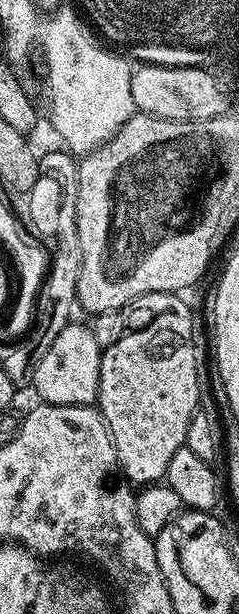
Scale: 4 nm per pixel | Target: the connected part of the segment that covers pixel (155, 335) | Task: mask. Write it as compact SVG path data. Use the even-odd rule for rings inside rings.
M145 294L138 298L136 309L158 310L158 314L138 330L126 329L115 344L104 347L101 356L95 406L109 427L120 473L133 484L157 484L164 479L171 456L185 445L187 428L203 398L201 378L197 375L197 346L193 343L193 314L181 298L184 297L177 294Z

